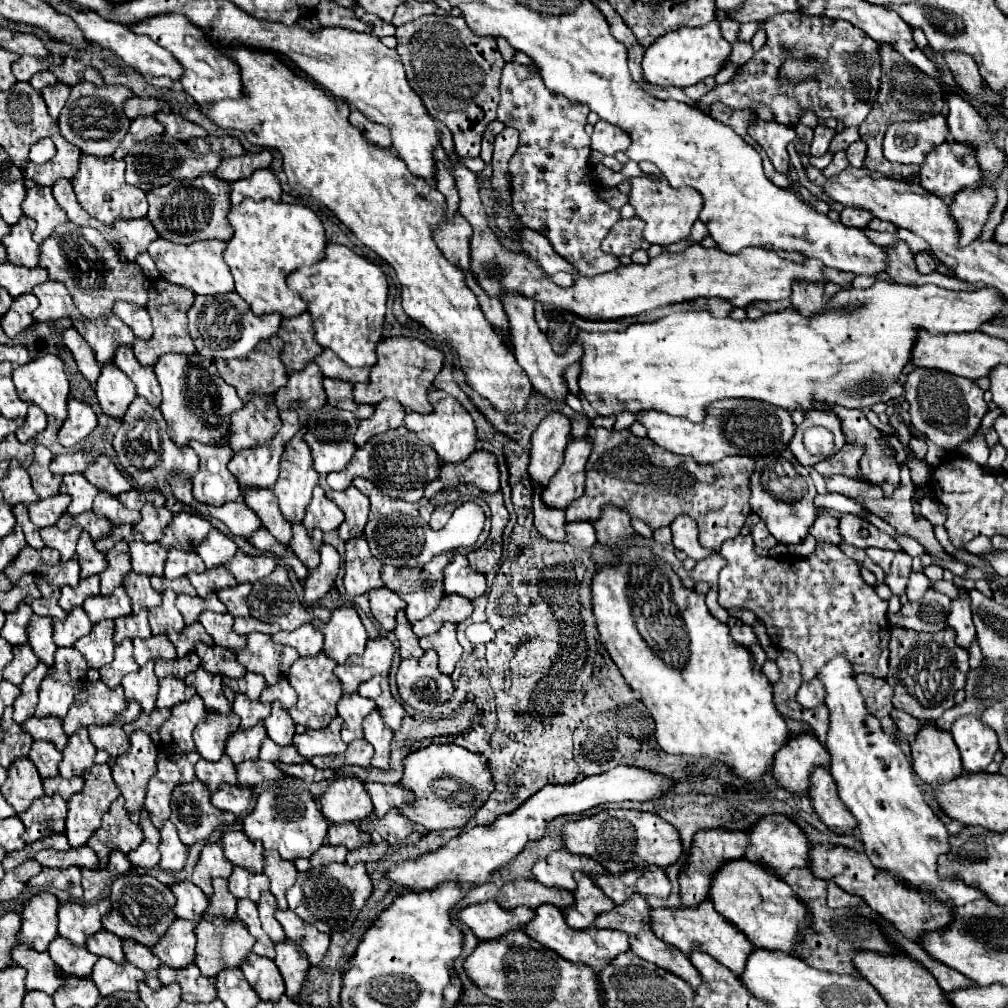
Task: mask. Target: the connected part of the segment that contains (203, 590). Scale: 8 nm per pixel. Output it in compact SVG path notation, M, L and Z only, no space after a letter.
M212 568L212 570L204 570L202 574L190 572L188 574L192 586L198 590L198 594L204 598L208 592L218 592L220 588L228 588L228 586L236 586L238 582L234 580L234 576L224 568Z

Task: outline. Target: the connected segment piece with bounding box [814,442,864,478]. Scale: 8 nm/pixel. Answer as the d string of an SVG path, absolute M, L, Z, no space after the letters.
M858 442L846 444L842 450L834 452L832 456L828 456L826 460L818 462L814 468L820 474L844 474L850 478L858 478L860 476L860 458L864 454L864 446Z

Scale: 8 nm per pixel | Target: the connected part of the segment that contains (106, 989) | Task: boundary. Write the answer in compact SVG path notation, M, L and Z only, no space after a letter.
M98 958L90 976L100 990L102 996L110 996L112 992L136 992L138 982L144 980L144 972L132 966L130 962L116 964L110 958Z

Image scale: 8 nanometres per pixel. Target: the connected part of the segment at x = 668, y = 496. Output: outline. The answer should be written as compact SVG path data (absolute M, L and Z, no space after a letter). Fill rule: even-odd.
M594 426L588 430L588 438L592 438L594 448L592 456L588 458L586 490L582 498L574 500L566 508L568 522L596 520L604 504L616 504L628 510L632 516L642 518L652 528L670 526L676 516L688 514L698 522L702 546L714 552L718 552L726 540L740 534L740 528L750 514L748 478L754 468L752 458L728 456L716 464L702 466L702 472L694 472L694 464L684 462L684 466L680 466L680 480L676 484L676 454L652 444L652 440L636 438L628 430L614 432ZM716 466L721 472L712 474ZM682 474L686 478L682 478ZM682 490L686 490L686 494Z

